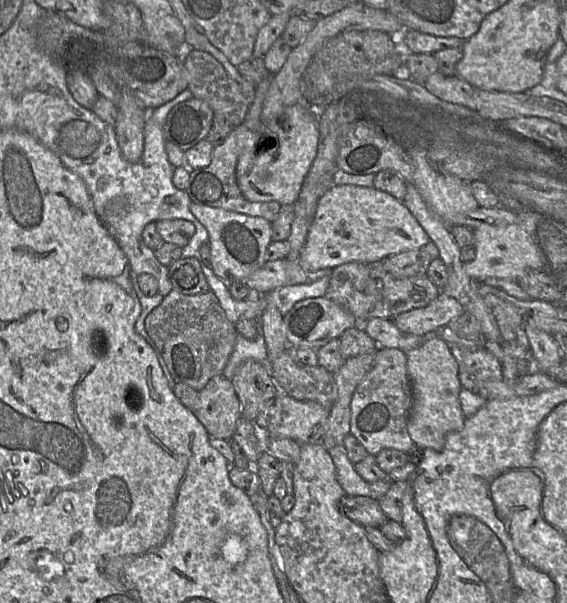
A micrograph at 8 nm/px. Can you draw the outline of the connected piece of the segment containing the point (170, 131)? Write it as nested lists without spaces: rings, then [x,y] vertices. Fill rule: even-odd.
[[[195,97],[176,104],[168,113],[163,126],[166,141],[187,151],[207,137],[213,116],[214,112],[209,105]]]

